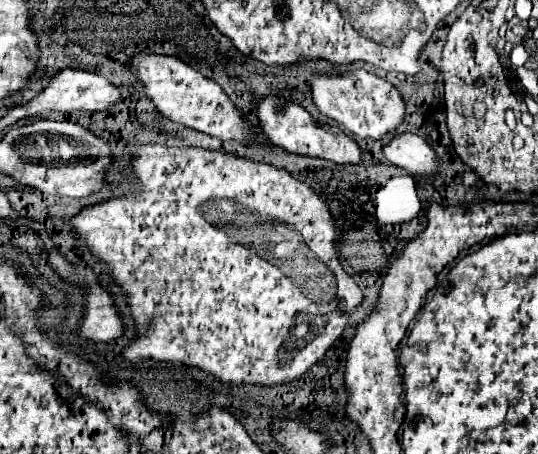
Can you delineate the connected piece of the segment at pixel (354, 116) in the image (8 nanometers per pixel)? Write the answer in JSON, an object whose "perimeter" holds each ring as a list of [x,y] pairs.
{"perimeter":[[[350,69],[348,73],[336,77],[326,73],[312,73],[310,91],[320,113],[342,123],[348,131],[364,139],[382,139],[388,131],[398,127],[404,117],[404,101],[396,87],[382,77],[368,73],[366,69]]]}

